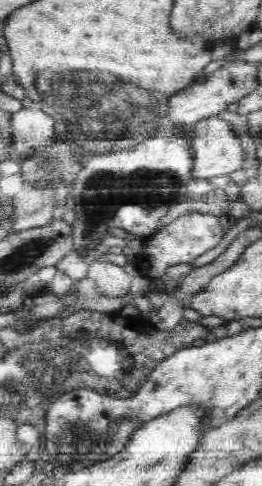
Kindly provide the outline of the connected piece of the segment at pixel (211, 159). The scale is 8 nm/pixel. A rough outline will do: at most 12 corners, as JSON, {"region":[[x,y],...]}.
{"region":[[218,114],[194,124],[194,178],[244,166],[236,128]]}

